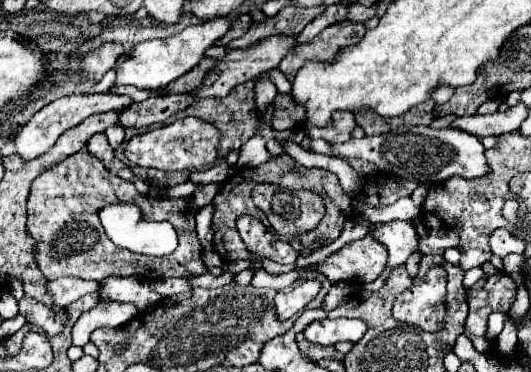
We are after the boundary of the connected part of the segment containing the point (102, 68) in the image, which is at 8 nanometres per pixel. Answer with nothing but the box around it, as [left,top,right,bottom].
[82,44,124,82]

